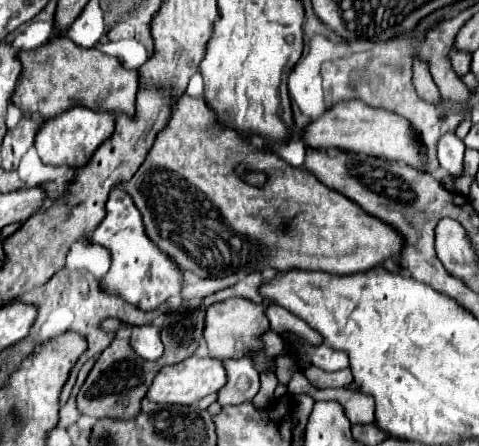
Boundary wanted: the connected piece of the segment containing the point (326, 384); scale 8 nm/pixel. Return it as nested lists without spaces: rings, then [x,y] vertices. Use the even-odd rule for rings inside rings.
[[[310,366],[308,370],[302,370],[302,374],[310,380],[310,384],[314,384],[314,388],[340,388],[352,382],[350,368],[338,370],[338,372],[326,372],[322,368]]]

